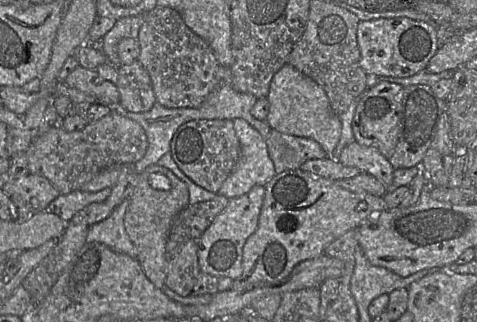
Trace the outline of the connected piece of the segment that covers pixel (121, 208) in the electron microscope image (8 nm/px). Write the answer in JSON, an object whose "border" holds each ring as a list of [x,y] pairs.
{"border":[[[129,198],[123,200],[112,213],[93,224],[86,236],[86,242],[99,242],[111,250],[137,258],[137,250],[124,227],[124,216],[129,206]]]}

